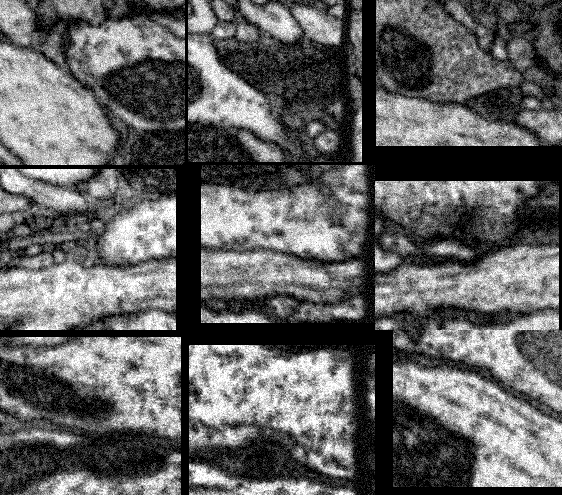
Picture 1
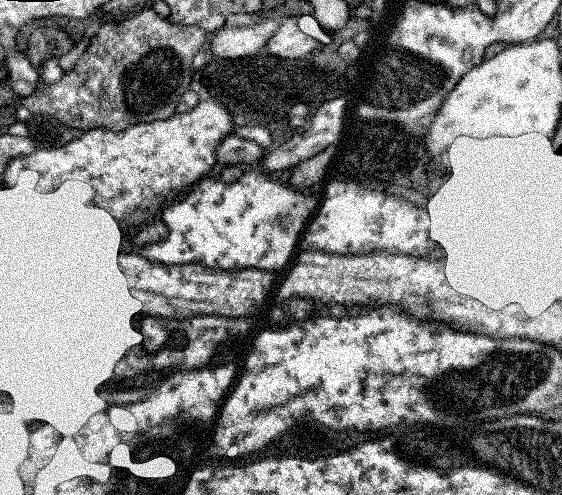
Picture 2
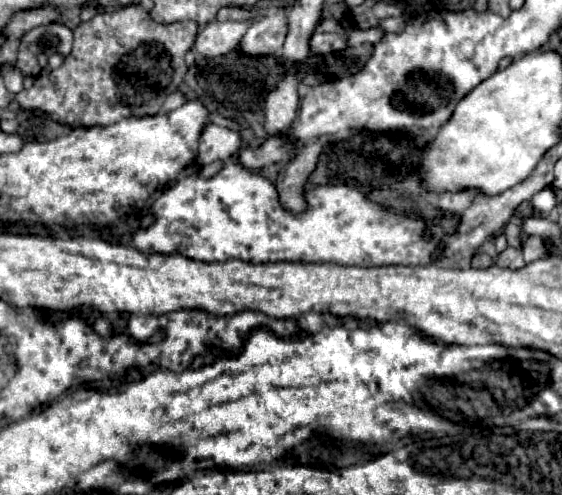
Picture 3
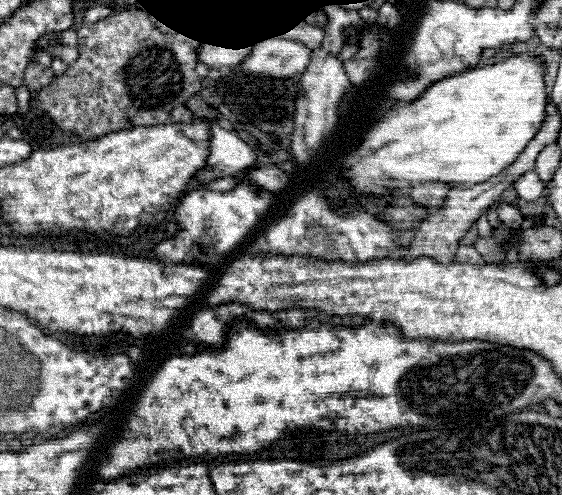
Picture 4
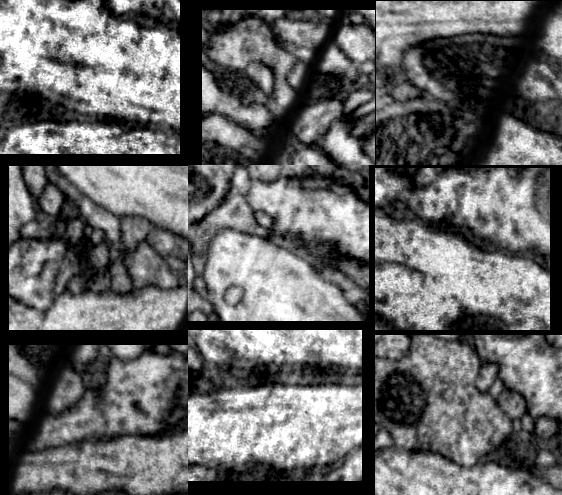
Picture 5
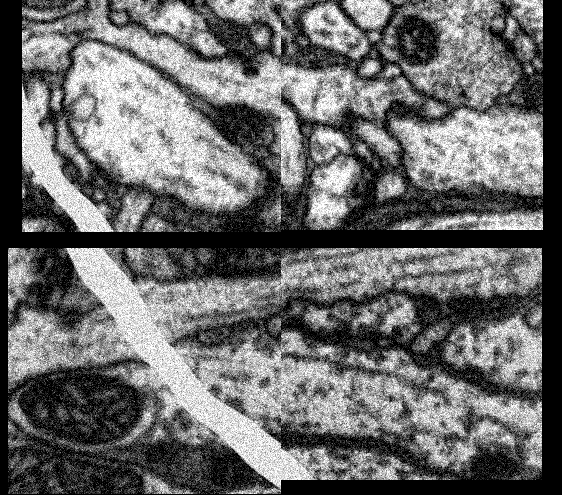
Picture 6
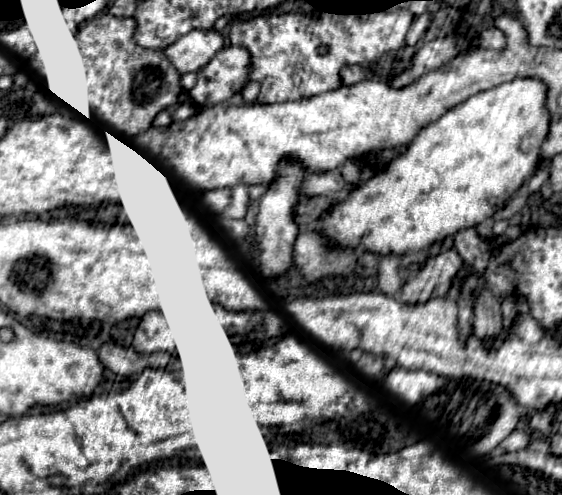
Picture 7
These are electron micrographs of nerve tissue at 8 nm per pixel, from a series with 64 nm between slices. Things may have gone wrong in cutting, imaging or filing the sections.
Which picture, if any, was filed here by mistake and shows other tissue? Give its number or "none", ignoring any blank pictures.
none

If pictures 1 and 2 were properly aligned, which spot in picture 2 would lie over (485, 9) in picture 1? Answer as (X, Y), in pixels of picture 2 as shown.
(64, 35)

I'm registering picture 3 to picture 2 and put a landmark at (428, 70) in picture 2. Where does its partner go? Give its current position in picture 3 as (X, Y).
(448, 80)

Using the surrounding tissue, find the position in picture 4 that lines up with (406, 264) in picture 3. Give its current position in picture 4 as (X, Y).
(385, 251)

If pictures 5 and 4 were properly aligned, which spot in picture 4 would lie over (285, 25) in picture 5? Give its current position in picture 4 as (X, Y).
(338, 29)

